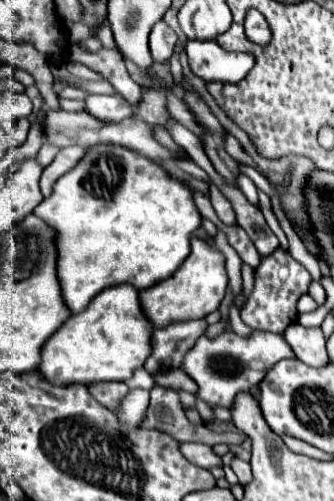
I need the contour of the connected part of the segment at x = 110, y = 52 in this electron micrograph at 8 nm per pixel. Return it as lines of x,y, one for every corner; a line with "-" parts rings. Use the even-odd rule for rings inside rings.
104,22
98,28
98,38
102,40
102,50
98,52
87,52
81,50
76,44
71,45
69,49
68,60
70,62
78,62
88,66
90,70
98,72
100,76
104,76
118,94
122,94
132,106
138,106
138,98
140,98
140,86
128,76
126,72
126,64
124,58
120,56
116,42
112,38
112,30
110,24

